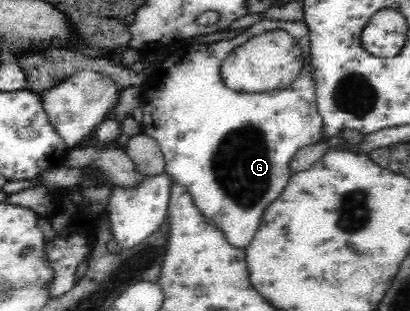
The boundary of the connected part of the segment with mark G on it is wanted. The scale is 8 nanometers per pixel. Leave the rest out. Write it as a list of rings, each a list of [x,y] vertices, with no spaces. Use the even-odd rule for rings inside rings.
[[[263,20],[229,40],[194,42],[186,48],[175,49],[162,63],[157,64],[141,86],[142,134],[158,142],[164,157],[164,172],[171,182],[186,187],[203,218],[223,231],[224,238],[233,247],[245,250],[261,225],[266,207],[284,194],[285,186],[293,175],[289,167],[292,157],[300,149],[323,138],[324,123],[316,102],[309,55],[308,27],[304,21]],[[276,29],[293,36],[301,48],[303,69],[298,78],[288,88],[271,93],[252,95],[226,87],[220,77],[220,67],[226,56],[233,48],[242,46],[254,36]]]

